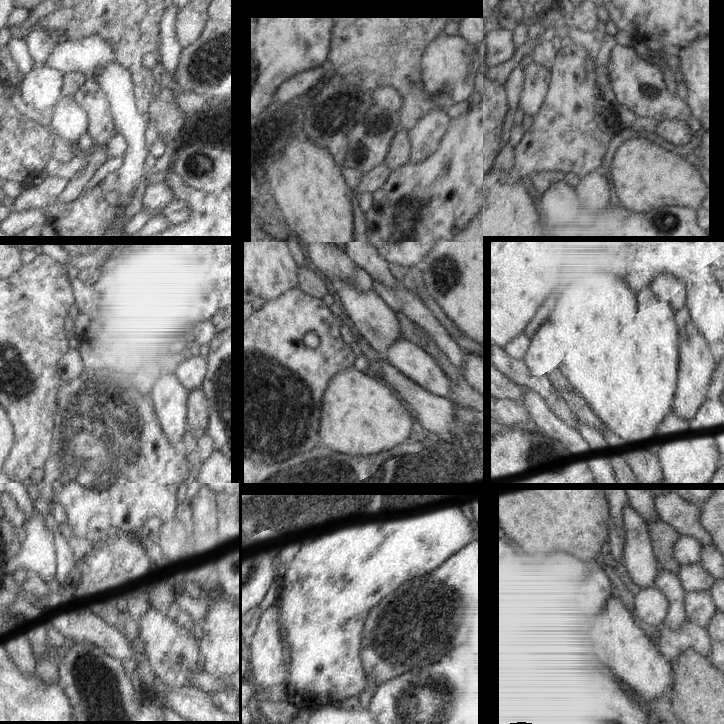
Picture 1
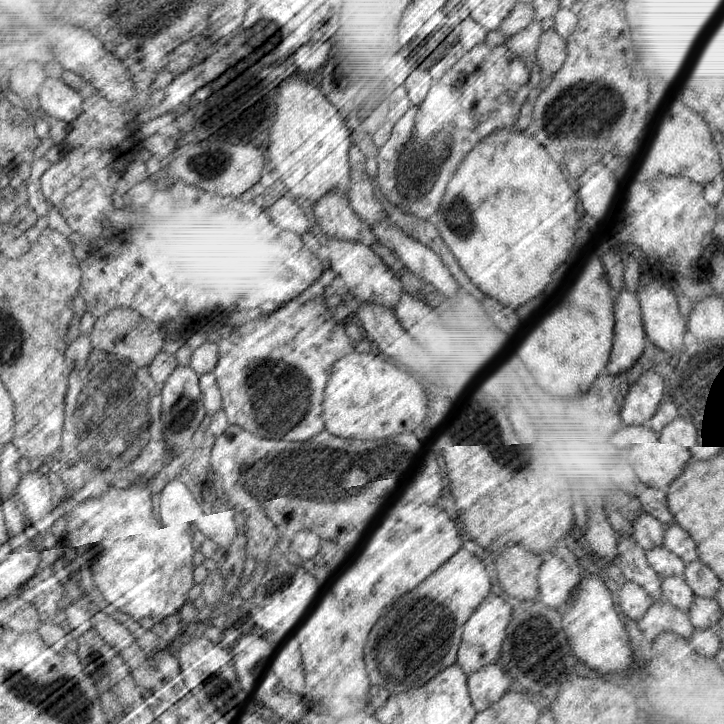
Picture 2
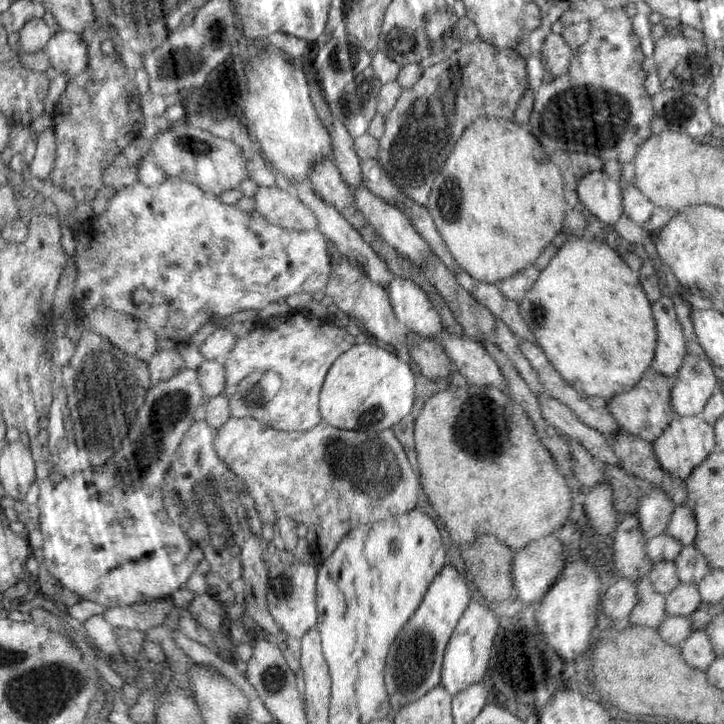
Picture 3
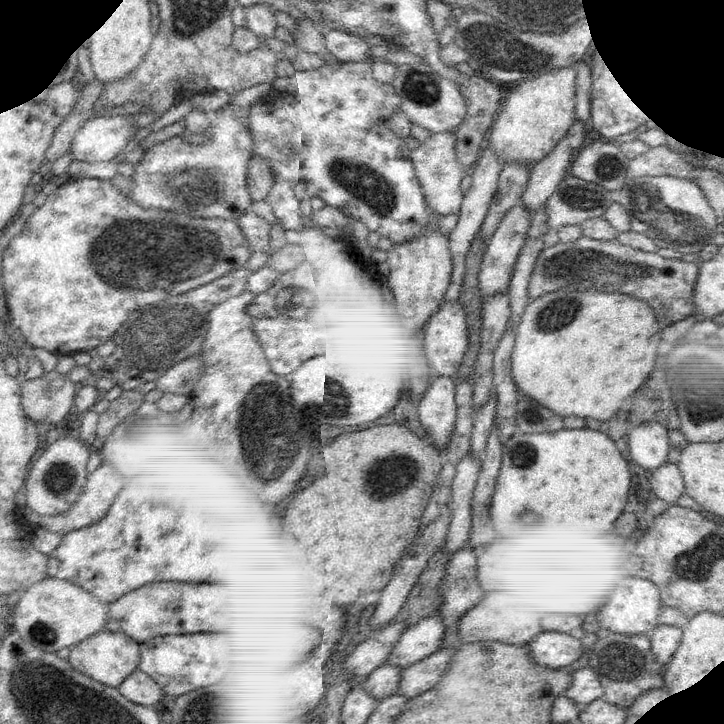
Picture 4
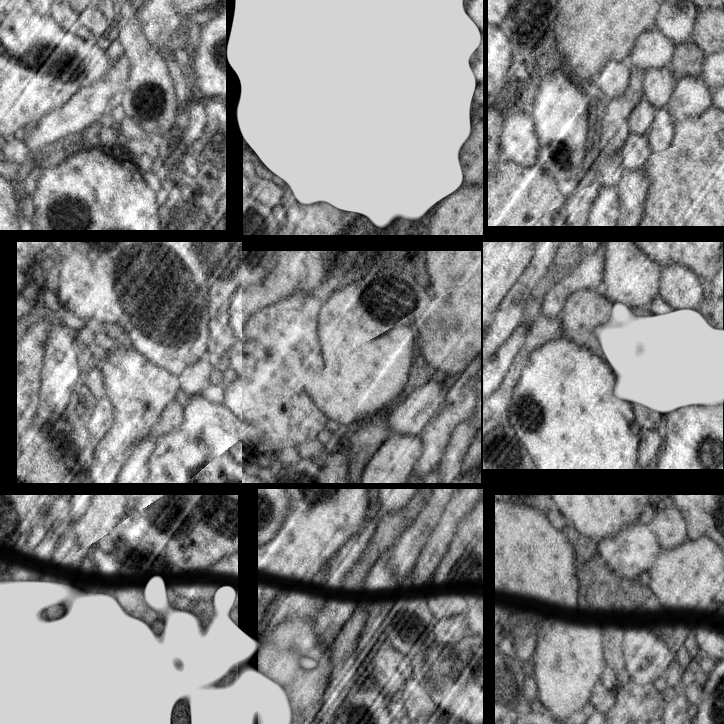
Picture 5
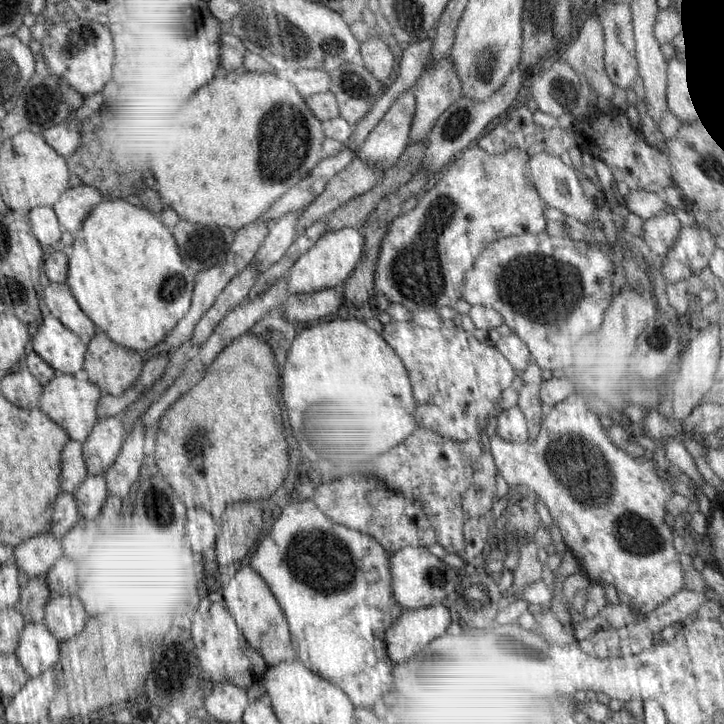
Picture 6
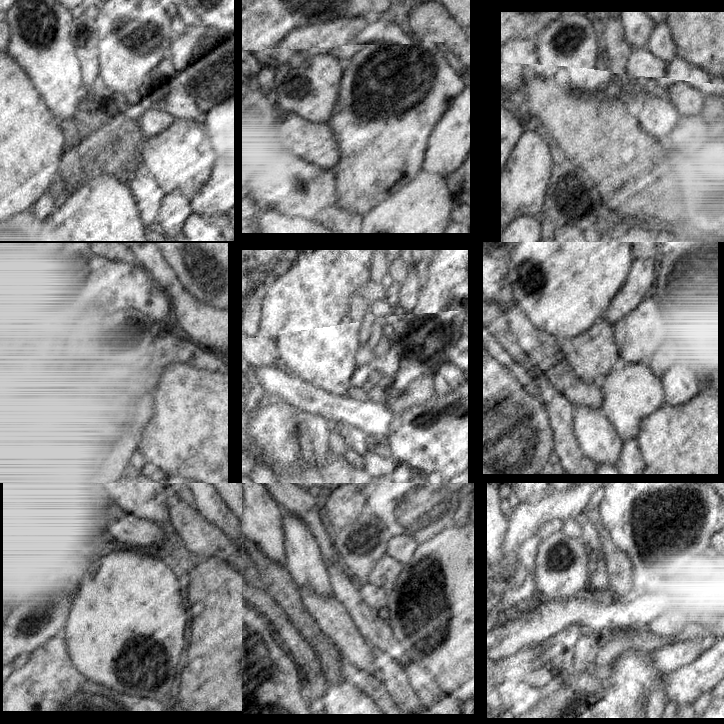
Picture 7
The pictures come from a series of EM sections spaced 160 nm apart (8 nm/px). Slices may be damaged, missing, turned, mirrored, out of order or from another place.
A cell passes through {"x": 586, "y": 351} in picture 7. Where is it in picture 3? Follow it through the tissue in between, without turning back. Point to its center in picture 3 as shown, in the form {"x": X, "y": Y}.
{"x": 642, "y": 412}

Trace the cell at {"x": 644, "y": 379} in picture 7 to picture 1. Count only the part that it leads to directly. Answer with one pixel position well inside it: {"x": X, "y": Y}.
{"x": 688, "y": 461}

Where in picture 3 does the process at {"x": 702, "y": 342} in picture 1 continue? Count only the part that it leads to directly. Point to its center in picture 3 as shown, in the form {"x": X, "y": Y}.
{"x": 671, "y": 348}

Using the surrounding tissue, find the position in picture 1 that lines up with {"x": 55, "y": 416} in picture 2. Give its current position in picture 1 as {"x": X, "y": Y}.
{"x": 44, "y": 427}

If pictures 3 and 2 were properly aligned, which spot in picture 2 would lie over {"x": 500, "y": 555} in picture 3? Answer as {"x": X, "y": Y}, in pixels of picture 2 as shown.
{"x": 518, "y": 549}

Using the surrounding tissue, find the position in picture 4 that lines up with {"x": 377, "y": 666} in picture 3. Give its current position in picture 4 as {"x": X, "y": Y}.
{"x": 127, "y": 564}

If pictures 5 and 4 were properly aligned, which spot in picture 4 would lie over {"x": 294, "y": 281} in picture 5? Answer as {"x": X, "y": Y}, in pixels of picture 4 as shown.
{"x": 249, "y": 374}

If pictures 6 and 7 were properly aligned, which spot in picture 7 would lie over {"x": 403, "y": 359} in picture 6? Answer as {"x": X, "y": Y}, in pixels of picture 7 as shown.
{"x": 72, "y": 588}

